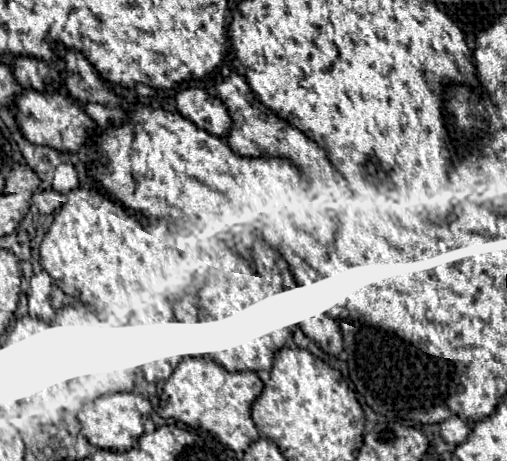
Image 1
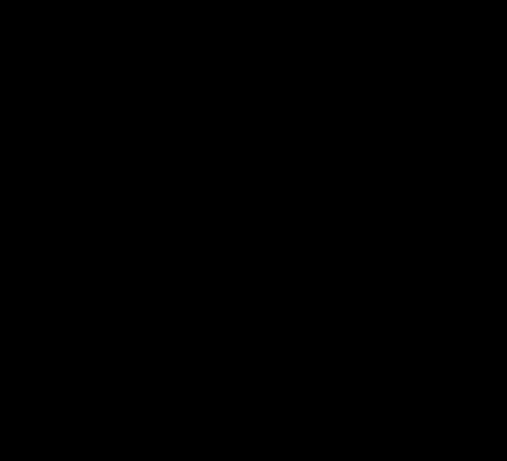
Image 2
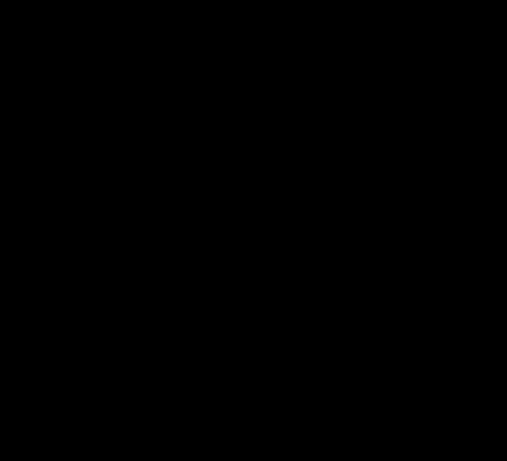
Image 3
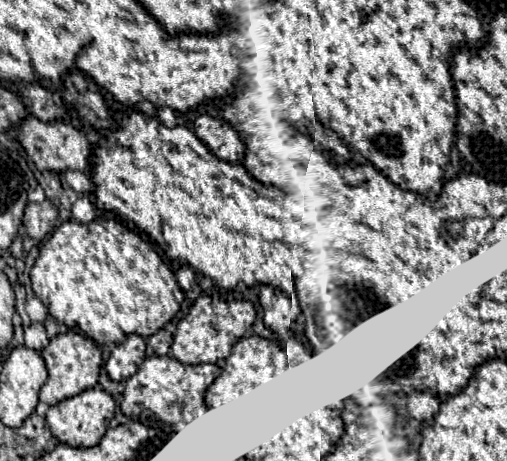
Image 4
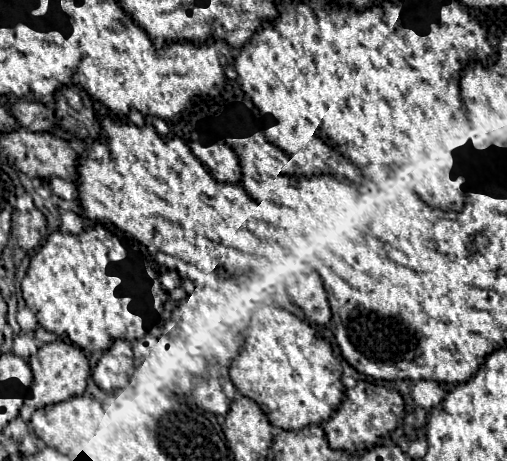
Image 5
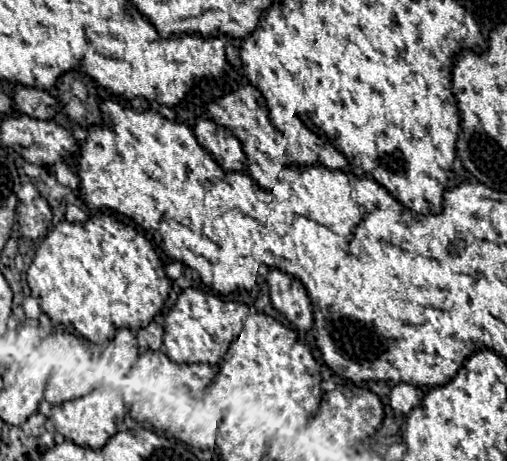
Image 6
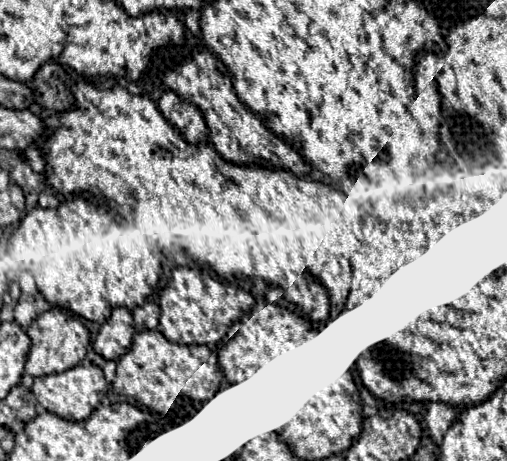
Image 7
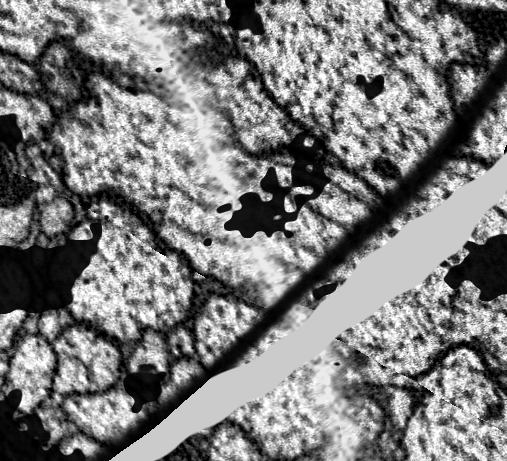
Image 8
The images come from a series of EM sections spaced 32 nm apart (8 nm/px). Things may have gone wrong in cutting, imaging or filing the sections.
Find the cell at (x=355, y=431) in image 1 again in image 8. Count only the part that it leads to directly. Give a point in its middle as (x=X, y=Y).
(x=279, y=396)

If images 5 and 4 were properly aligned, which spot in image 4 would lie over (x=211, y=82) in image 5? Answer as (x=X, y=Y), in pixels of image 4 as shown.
(x=222, y=73)

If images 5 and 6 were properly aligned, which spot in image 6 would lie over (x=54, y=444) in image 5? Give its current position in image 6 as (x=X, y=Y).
(x=73, y=438)

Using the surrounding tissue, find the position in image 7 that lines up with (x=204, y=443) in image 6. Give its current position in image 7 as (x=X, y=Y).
(x=204, y=397)

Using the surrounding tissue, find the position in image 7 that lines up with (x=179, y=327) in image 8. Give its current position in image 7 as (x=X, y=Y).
(x=145, y=302)

